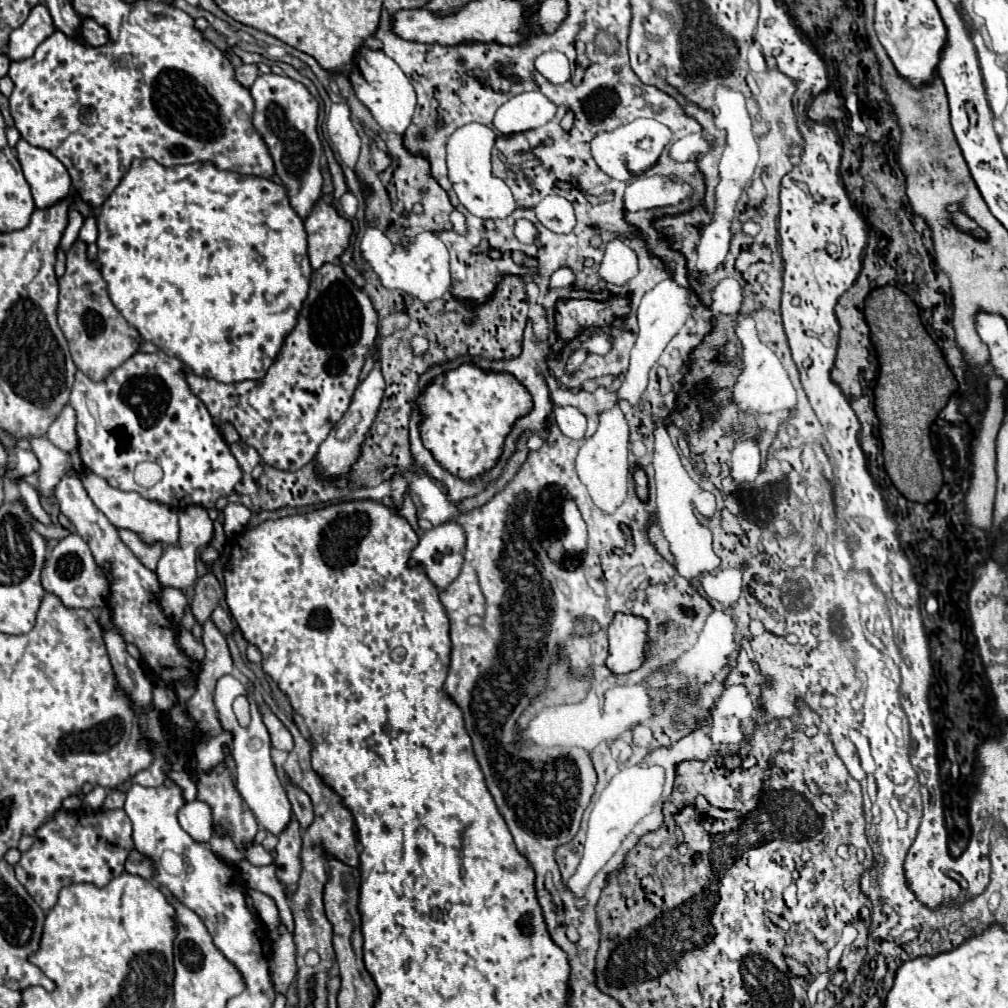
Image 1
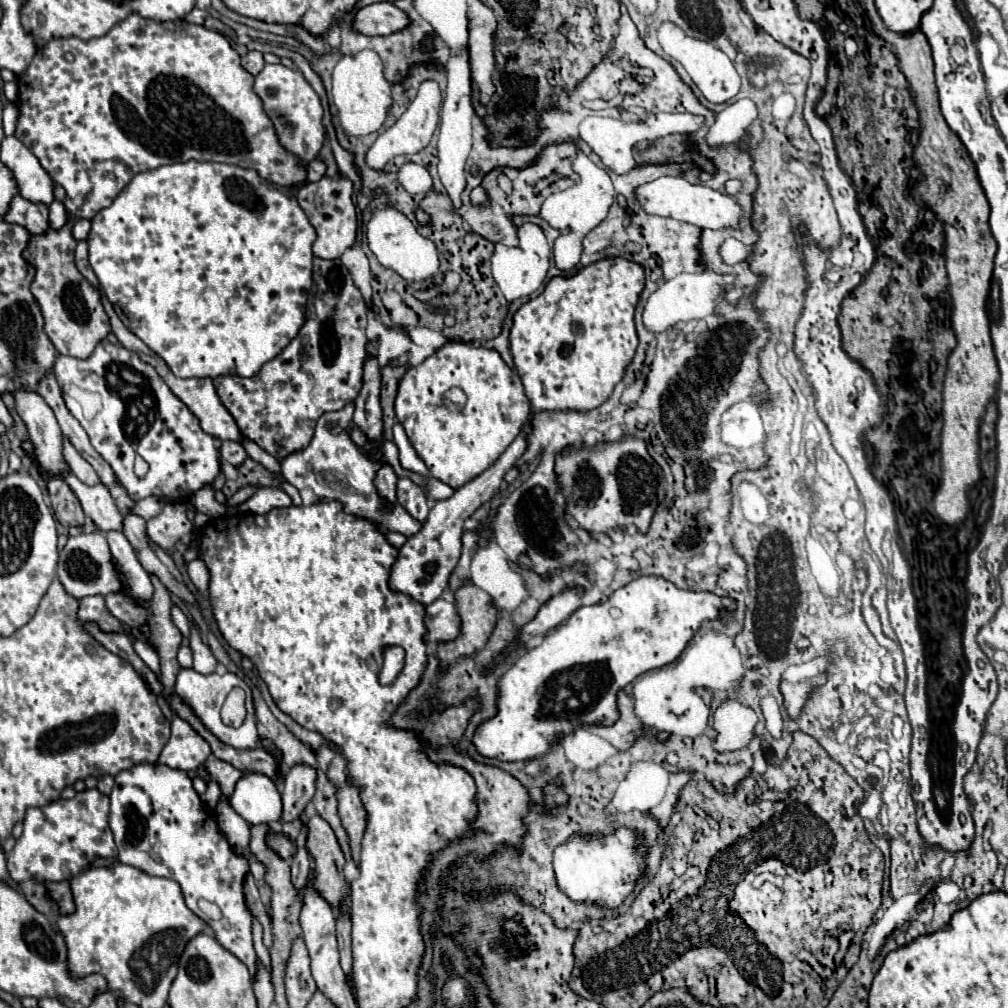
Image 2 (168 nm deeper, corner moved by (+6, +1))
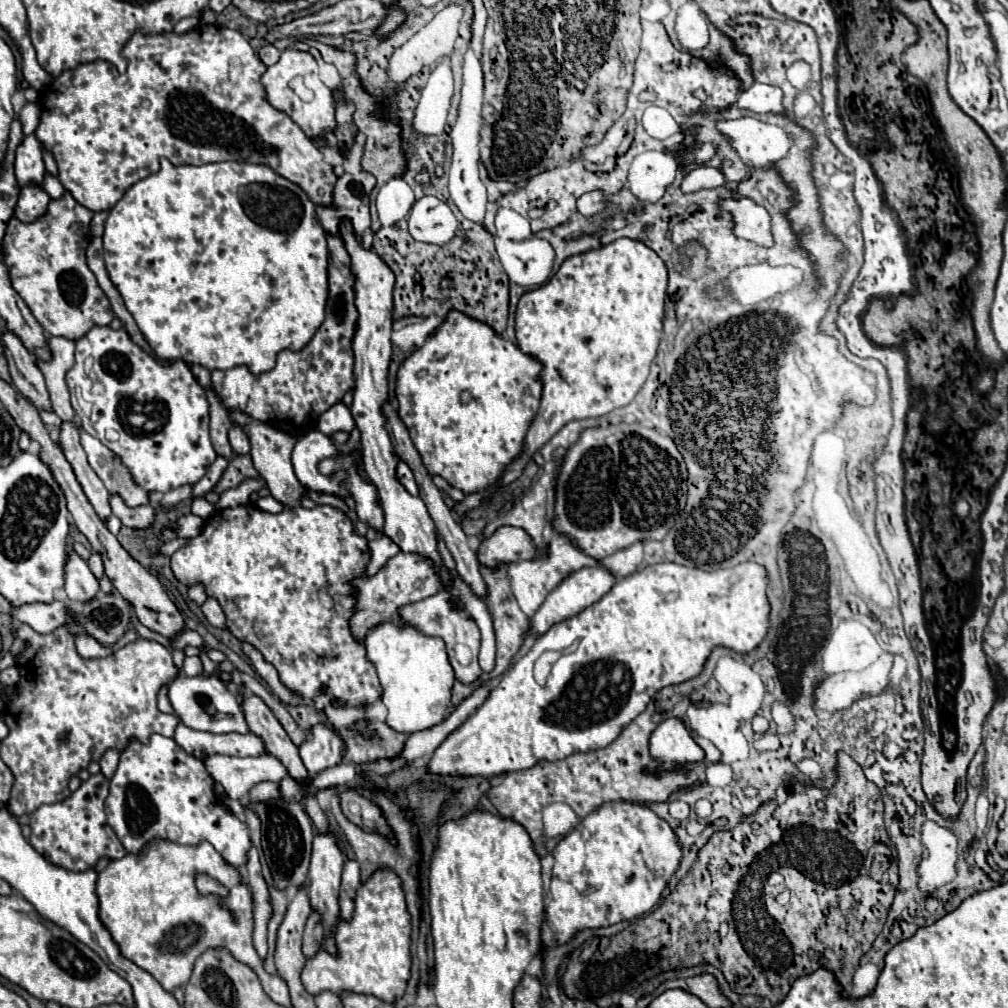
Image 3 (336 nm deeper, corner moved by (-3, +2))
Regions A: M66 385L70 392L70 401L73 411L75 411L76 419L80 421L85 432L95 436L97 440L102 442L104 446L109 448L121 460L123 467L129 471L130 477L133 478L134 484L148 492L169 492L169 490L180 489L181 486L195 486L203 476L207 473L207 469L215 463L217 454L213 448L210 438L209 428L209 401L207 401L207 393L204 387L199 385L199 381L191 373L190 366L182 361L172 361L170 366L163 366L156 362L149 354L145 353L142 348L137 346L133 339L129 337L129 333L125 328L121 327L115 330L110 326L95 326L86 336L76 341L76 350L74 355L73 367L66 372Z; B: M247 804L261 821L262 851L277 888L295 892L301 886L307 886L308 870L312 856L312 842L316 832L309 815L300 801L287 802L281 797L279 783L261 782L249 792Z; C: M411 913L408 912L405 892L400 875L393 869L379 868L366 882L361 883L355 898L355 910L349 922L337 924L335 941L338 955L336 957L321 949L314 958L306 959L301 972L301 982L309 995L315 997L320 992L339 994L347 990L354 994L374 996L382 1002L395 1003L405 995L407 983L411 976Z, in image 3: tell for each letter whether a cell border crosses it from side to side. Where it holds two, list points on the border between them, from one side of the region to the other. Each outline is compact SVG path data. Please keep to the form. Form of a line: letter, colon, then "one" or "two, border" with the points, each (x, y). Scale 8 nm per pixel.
A: one
B: one
C: one

